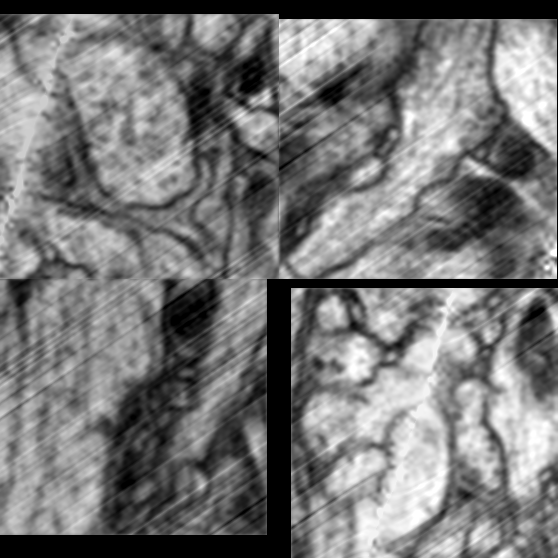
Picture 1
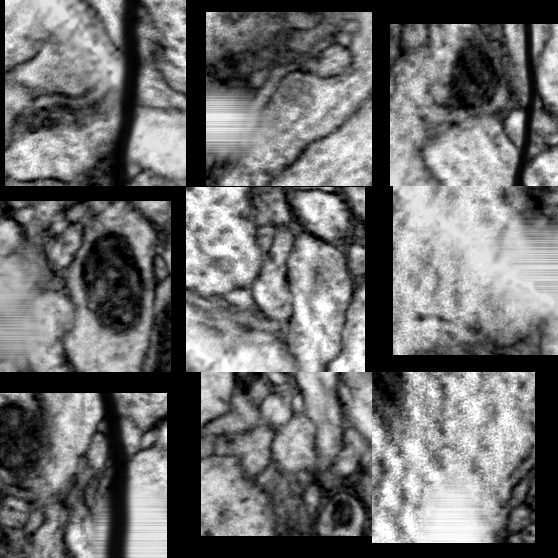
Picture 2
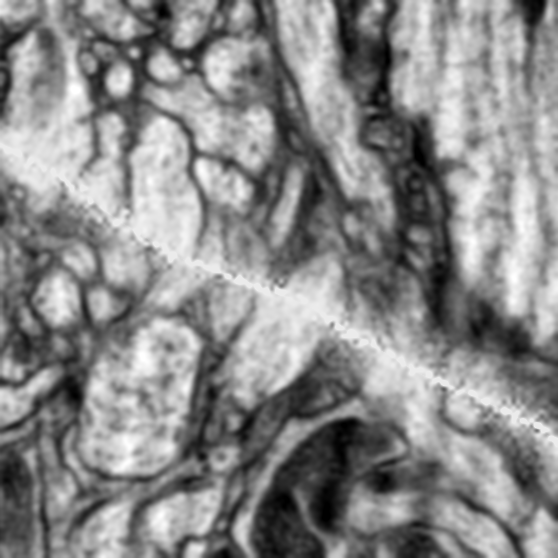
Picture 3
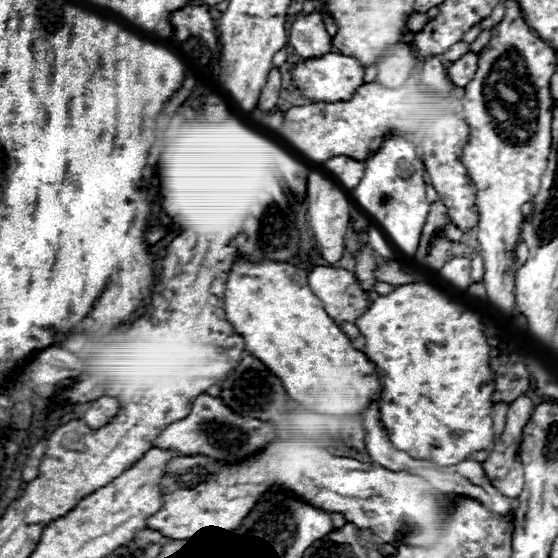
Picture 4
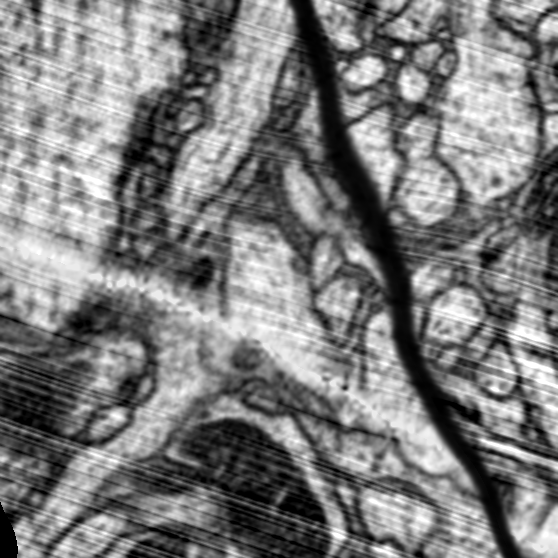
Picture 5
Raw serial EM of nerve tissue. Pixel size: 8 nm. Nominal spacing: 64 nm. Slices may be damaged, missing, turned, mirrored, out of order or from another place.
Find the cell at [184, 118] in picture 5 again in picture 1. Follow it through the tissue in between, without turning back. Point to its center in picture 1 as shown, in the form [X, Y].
[181, 394]

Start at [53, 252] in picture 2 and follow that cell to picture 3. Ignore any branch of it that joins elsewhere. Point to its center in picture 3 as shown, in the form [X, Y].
[91, 65]

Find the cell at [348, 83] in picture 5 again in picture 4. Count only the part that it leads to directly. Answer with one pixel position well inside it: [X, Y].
[397, 63]

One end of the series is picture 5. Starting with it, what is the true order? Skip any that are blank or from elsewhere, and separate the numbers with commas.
5, 3, 1, 4, 2

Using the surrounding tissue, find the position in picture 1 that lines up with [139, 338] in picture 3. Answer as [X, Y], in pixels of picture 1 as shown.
[132, 66]

